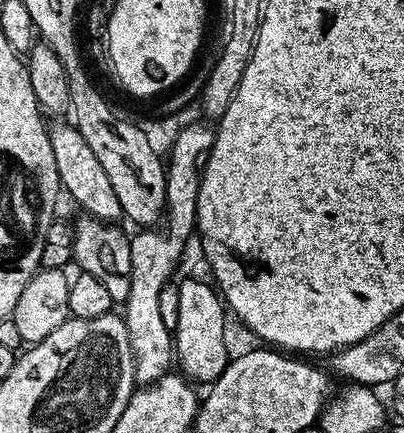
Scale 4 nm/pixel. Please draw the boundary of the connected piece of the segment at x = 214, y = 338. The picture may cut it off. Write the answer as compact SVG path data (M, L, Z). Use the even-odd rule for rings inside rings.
M183 278L178 283L178 292L180 293L180 317L178 330L172 335L172 347L176 352L177 366L178 363L182 366L179 367L181 374L187 379L209 385L220 377L220 373L224 373L228 362L228 354L226 355L227 312L224 310L224 300L205 278Z

